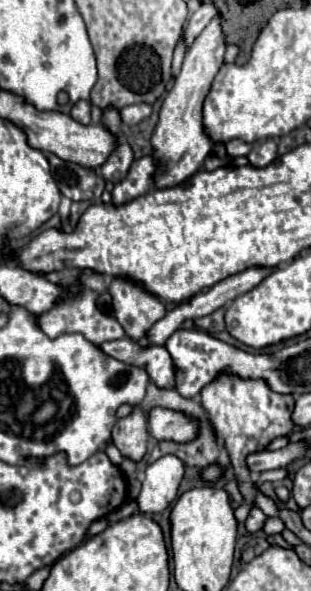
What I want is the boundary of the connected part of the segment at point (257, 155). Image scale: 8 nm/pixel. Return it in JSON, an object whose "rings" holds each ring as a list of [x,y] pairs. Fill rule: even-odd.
{"rings":[[[259,140],[251,146],[251,152],[247,154],[247,160],[253,168],[265,168],[271,164],[277,156],[277,144],[273,140]]]}

